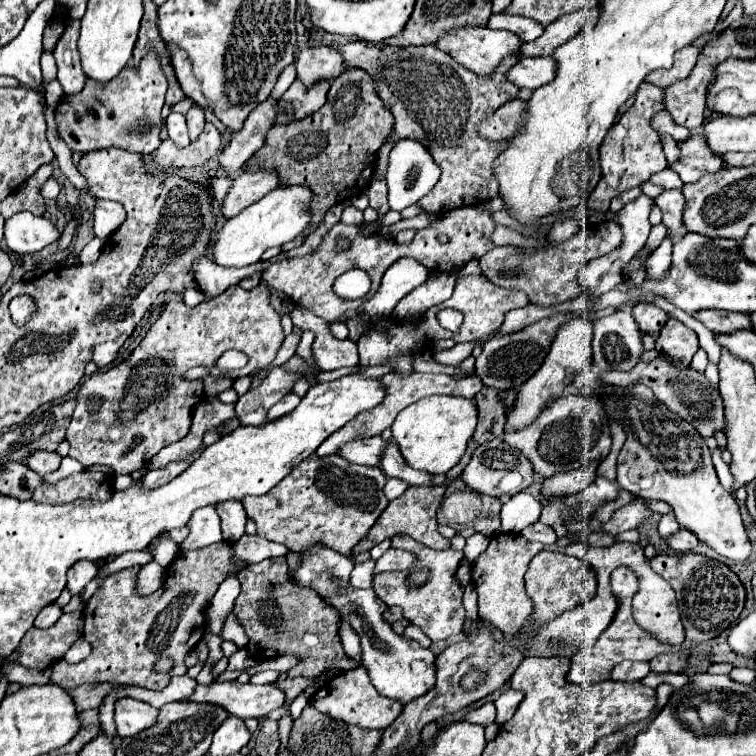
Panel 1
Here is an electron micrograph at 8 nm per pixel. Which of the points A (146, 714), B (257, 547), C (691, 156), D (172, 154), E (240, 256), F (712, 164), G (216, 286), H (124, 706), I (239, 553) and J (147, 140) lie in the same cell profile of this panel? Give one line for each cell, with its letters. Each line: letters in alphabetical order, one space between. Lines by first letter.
A H
B I
C F
D
E
G
J

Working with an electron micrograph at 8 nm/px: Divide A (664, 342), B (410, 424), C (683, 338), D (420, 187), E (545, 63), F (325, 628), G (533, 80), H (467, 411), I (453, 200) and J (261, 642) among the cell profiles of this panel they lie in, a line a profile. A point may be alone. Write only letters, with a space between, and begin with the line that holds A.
A C
B H
D
E G
F J
I

